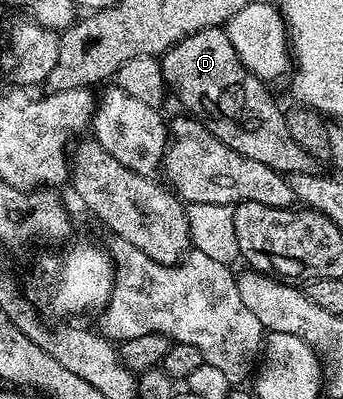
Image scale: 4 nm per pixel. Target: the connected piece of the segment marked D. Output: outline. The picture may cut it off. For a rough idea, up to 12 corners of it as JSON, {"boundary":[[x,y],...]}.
{"boundary":[[227,29],[162,55],[167,89],[226,148],[285,176],[317,159]]}

